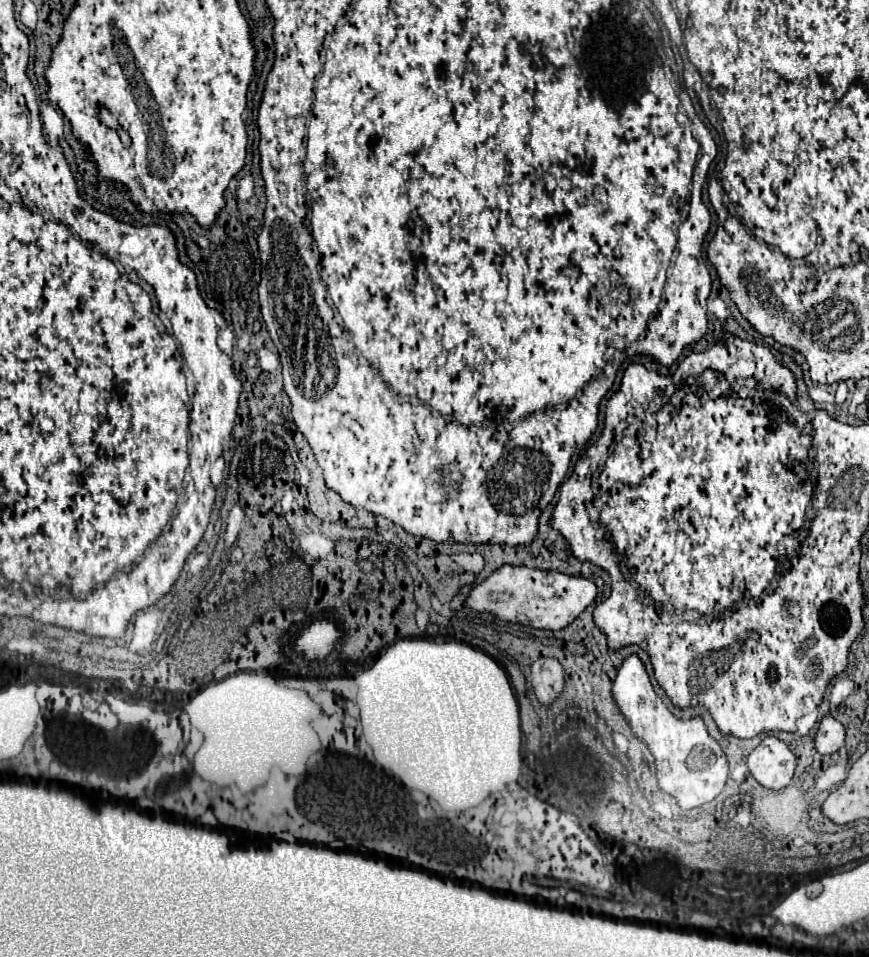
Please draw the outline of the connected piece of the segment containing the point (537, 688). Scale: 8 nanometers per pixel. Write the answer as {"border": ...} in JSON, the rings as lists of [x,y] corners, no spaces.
{"border":[[[540,657],[532,663],[532,687],[542,705],[550,705],[564,687],[564,669],[553,658]]]}

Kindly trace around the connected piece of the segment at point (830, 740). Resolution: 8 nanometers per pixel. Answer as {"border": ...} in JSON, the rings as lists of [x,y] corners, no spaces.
{"border":[[[826,715],[820,725],[818,725],[818,733],[814,737],[816,749],[822,755],[828,753],[836,753],[842,745],[844,745],[844,727],[840,721],[836,721],[832,715]]]}

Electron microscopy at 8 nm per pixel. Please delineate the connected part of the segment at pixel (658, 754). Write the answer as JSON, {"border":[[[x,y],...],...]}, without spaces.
{"border":[[[638,653],[628,655],[620,665],[612,693],[620,711],[626,715],[634,735],[650,747],[656,759],[656,775],[662,791],[676,797],[682,809],[704,805],[720,795],[728,779],[726,753],[722,751],[720,743],[706,731],[702,717],[692,717],[684,721],[668,711],[664,701],[656,695]]]}

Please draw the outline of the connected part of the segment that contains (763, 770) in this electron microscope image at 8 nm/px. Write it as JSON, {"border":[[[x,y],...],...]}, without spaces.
{"border":[[[764,737],[762,743],[750,753],[748,769],[762,787],[778,791],[792,781],[796,755],[778,737]]]}

